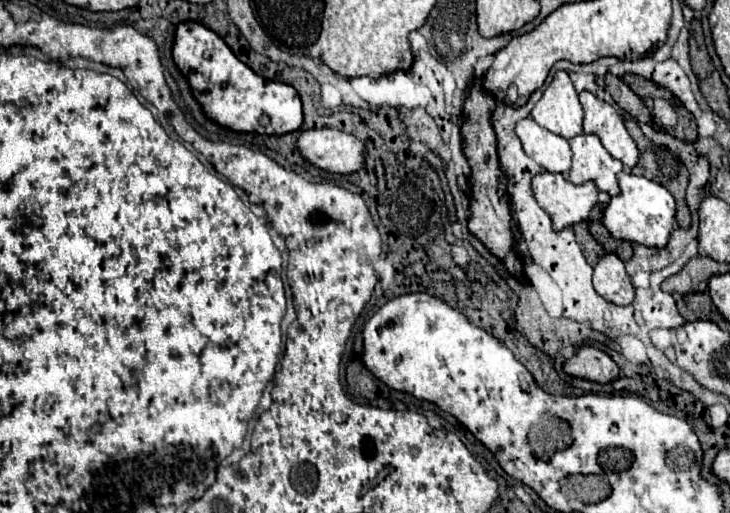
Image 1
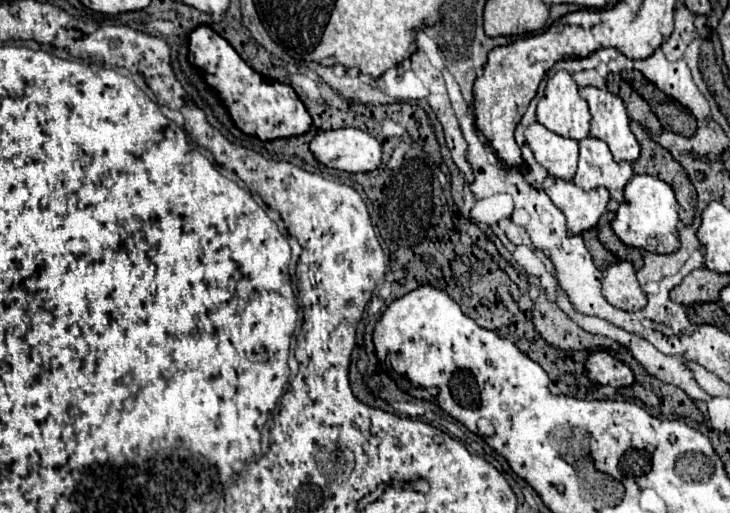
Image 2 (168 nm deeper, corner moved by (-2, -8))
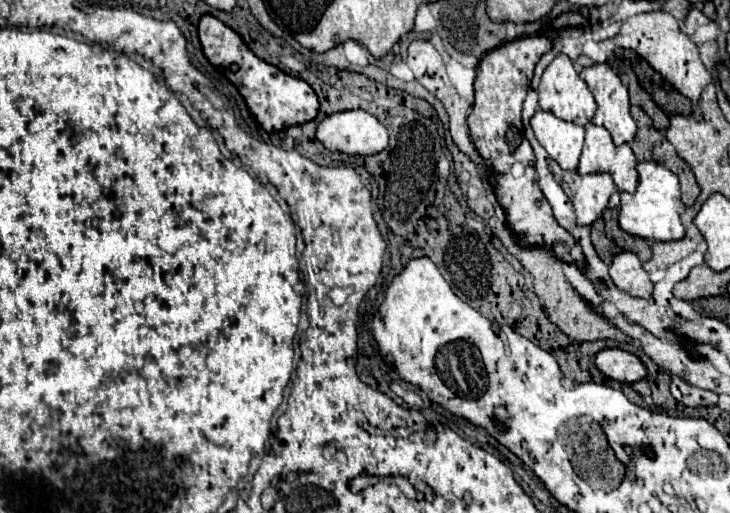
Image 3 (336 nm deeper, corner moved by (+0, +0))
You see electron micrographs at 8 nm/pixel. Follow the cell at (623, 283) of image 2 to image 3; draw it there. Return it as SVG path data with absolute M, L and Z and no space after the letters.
M620 252L612 266L610 266L610 276L614 284L632 296L638 298L650 298L654 284L648 278L648 272L642 268L642 262L634 252Z

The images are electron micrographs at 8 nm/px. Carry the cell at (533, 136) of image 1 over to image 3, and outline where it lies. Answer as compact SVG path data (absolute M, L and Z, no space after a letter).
M538 110L532 120L532 130L546 152L564 168L576 170L584 142L584 128L556 118L552 112Z

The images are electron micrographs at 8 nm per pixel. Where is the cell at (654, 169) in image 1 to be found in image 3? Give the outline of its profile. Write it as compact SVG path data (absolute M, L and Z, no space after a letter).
M632 106L632 118L638 124L638 132L636 132L634 142L632 142L632 150L634 150L636 158L640 162L654 160L654 162L666 164L666 168L670 168L680 178L680 184L682 184L682 202L686 206L692 206L694 200L700 194L698 182L696 182L696 178L692 174L692 168L678 156L678 152L666 140L666 136L652 126L650 116L642 108Z

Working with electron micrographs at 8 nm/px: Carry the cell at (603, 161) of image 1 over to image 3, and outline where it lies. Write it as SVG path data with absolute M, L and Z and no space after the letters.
M592 122L586 124L586 140L580 156L580 174L608 172L612 174L616 186L624 192L634 192L638 188L638 172L636 172L636 156L628 144L620 148L614 146L610 132Z

